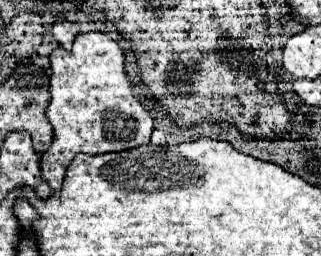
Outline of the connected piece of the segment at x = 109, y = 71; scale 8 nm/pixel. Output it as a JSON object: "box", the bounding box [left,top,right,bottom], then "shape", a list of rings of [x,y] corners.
{"box":[40,33,152,191],"shape":[[[80,33],[72,51],[56,47],[50,53],[50,103],[46,117],[52,123],[54,139],[48,151],[40,155],[44,181],[58,191],[64,173],[76,153],[100,155],[110,151],[126,151],[150,143],[152,117],[132,93],[132,85],[124,71],[124,51],[104,33]]]}

